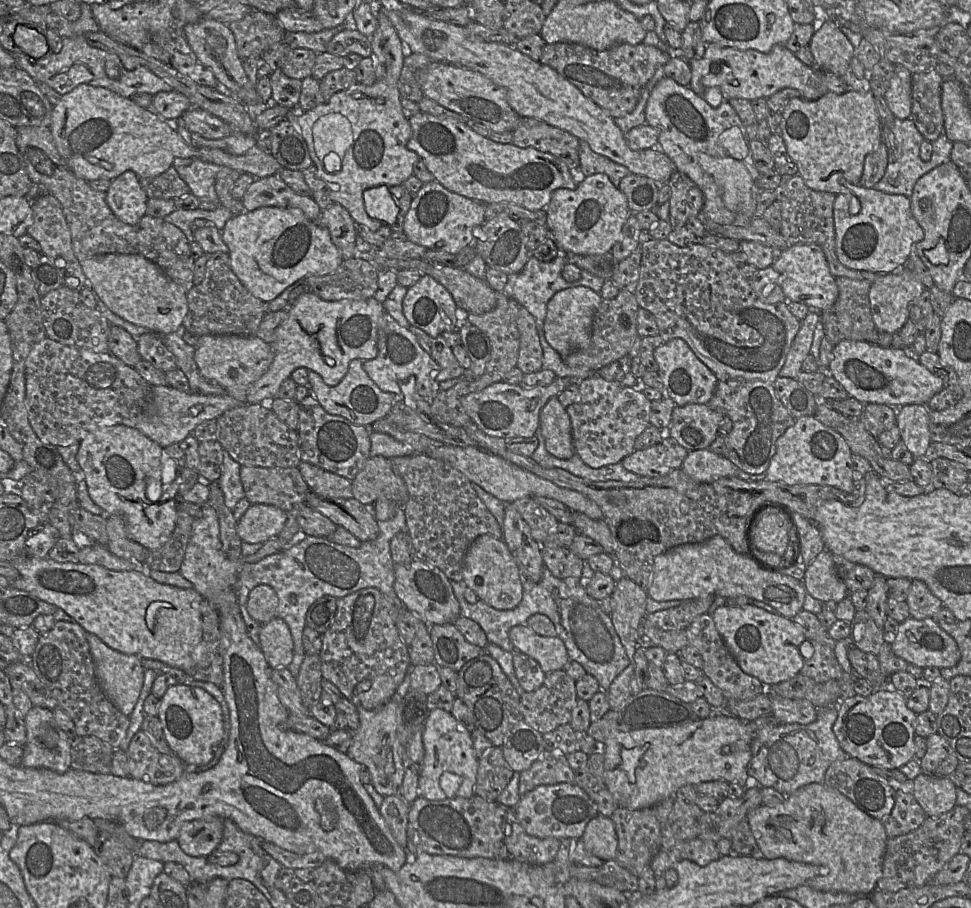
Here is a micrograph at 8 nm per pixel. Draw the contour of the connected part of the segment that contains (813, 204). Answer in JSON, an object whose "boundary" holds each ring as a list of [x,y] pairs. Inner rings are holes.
{"boundary":[[[800,175],[782,177],[783,180],[778,189],[778,200],[781,208],[780,233],[787,243],[790,246],[804,243],[819,245],[835,278],[846,277],[855,280],[866,280],[870,283],[874,282],[879,274],[847,268],[837,257],[833,205],[838,194],[814,191],[805,184]]]}

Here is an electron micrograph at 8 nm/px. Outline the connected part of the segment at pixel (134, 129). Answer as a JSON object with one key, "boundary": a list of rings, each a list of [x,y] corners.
{"boundary":[[[80,84],[61,95],[52,109],[50,130],[67,166],[87,182],[100,178],[113,180],[126,171],[135,172],[139,178],[155,177],[168,170],[176,158],[196,157],[257,178],[274,176],[284,168],[270,153],[258,149],[237,156],[221,149],[195,147],[186,142],[191,133],[182,131],[178,121],[163,119],[153,109],[143,108],[131,98],[89,84]]]}

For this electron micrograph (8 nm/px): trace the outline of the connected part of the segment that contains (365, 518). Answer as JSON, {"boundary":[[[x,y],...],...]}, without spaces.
{"boundary":[[[309,491],[304,503],[350,531],[361,542],[374,540],[379,535],[378,521],[371,506],[355,498],[325,498]]]}

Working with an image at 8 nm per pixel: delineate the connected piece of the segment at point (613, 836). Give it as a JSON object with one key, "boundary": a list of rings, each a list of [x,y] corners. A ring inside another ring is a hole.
{"boundary":[[[598,814],[591,819],[586,825],[582,840],[592,855],[603,861],[616,859],[618,837],[610,817]]]}

